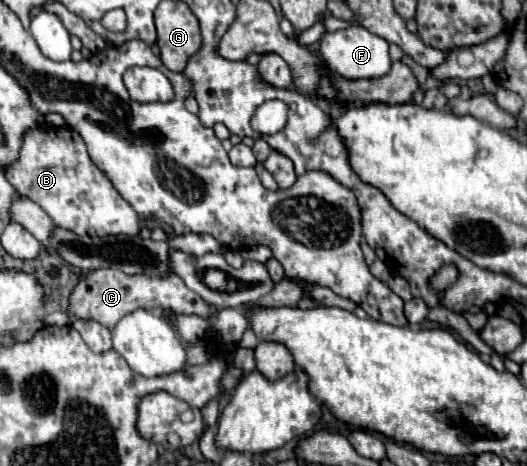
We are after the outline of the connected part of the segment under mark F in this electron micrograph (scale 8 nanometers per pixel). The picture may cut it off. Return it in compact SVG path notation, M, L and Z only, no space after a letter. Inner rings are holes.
M352 23L346 29L340 29L334 33L324 33L320 39L320 55L332 73L350 81L382 77L392 67L390 55L388 55L388 41L378 35L372 35L358 23Z

